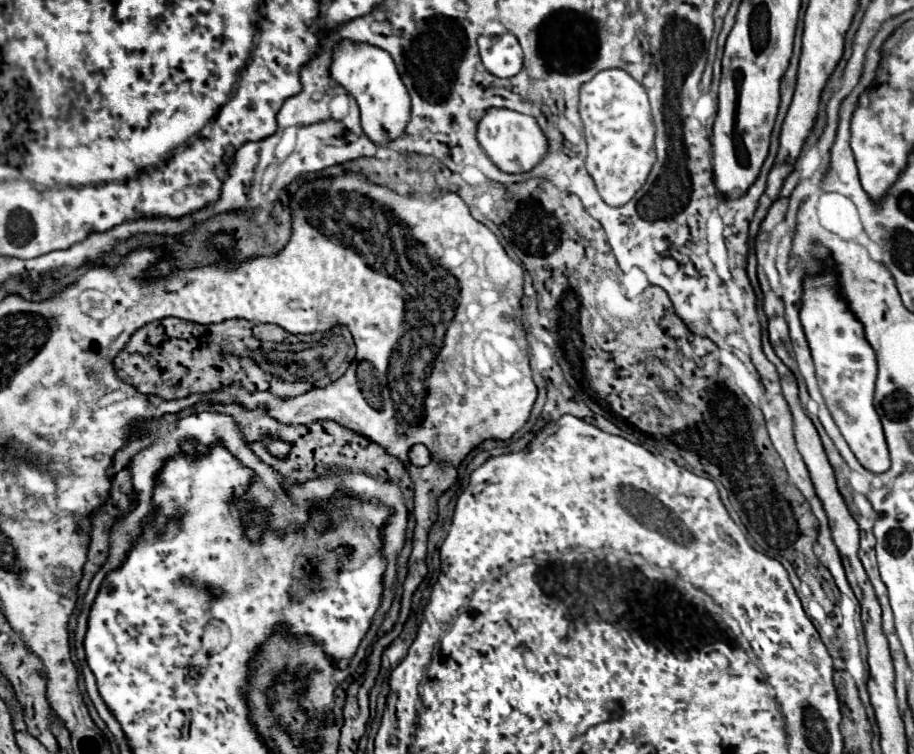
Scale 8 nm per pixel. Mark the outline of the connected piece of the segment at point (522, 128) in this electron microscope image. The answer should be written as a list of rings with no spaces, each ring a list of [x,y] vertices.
[[[488,109],[478,125],[478,141],[492,163],[504,173],[532,171],[550,151],[548,139],[538,127],[536,119],[510,109]]]

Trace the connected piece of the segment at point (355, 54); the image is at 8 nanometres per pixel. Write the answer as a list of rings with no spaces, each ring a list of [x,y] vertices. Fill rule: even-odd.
[[[344,41],[336,47],[330,65],[332,77],[358,101],[362,113],[362,129],[376,145],[394,141],[404,135],[410,123],[410,93],[400,79],[392,57],[372,45]]]

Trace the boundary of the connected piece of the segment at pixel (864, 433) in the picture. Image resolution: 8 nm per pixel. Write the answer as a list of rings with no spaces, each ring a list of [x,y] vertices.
[[[832,271],[804,281],[804,297],[800,321],[812,349],[816,365],[816,379],[826,401],[826,407],[850,445],[860,465],[872,473],[890,469],[890,453],[886,447],[880,417],[872,405],[876,383],[876,357],[874,349],[866,343],[860,321],[848,311],[846,303],[838,297],[836,275]]]

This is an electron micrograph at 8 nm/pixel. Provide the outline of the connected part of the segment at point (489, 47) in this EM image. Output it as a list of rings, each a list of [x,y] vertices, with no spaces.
[[[512,33],[482,35],[478,39],[484,67],[496,77],[514,77],[522,69],[522,49]]]

